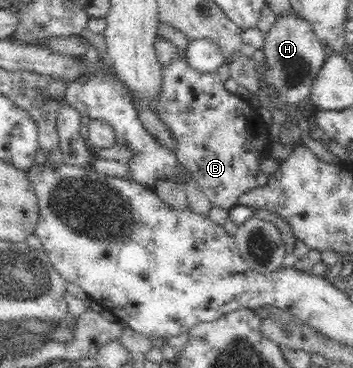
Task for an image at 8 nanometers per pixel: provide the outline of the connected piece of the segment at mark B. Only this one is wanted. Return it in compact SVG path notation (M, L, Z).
M182 53L179 54L179 58L175 58L175 62L171 62L169 66L165 66L161 71L161 78L158 87L154 90L152 97L141 97L137 94L134 94L132 90L123 88L123 98L128 98L128 101L131 102L136 108L141 108L145 106L146 108L153 109L153 112L159 117L162 124L166 128L166 132L169 133L170 140L174 142L174 151L179 159L179 162L189 170L192 174L192 177L197 182L197 185L200 187L203 193L206 194L206 197L210 200L210 203L217 208L222 208L223 210L232 210L235 206L239 205L239 198L249 192L249 190L256 187L256 180L259 175L263 175L263 162L267 160L270 156L270 151L272 148L271 132L269 131L269 126L263 121L261 113L259 113L259 108L253 106L251 102L243 100L241 96L237 96L236 93L229 92L227 88L223 85L224 82L219 77L219 73L202 73L201 71L189 68L187 63L182 58Z

